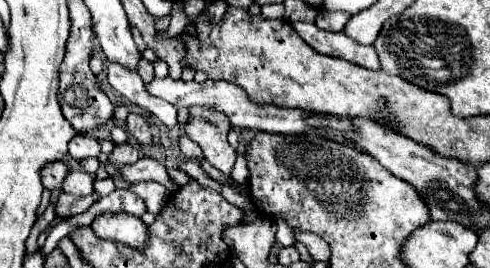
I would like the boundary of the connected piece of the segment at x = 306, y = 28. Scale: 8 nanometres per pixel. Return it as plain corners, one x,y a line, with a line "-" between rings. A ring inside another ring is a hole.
303,21
293,23
293,29
305,39
309,47
313,47
321,55
339,57
339,59
345,59
349,63
355,63
373,71
379,69
377,53
373,51
373,47
357,43
343,31
337,31
337,33
325,31
325,29
319,29
315,23
303,23

